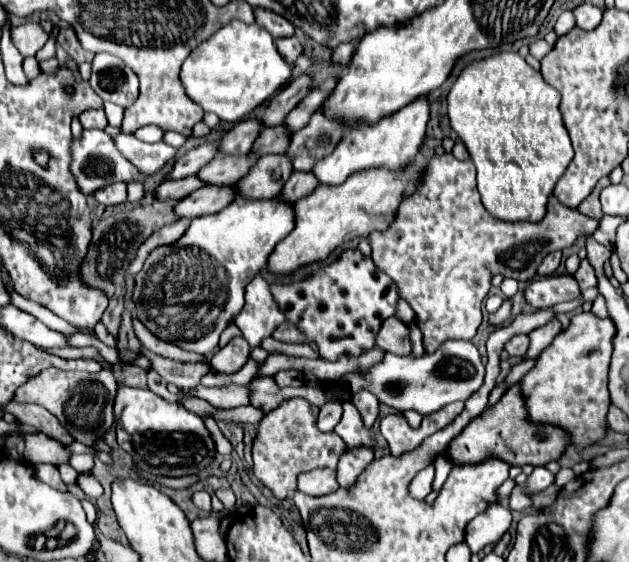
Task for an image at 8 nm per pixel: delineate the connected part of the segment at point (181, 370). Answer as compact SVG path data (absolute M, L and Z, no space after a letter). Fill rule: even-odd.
M146 348L140 350L142 356L148 356L152 362L152 370L156 370L166 382L178 386L180 390L192 390L200 384L202 376L206 376L208 372L214 372L214 368L210 368L208 362L196 362L196 364L182 364L182 362L174 362L162 356L154 356L152 352L148 352Z

